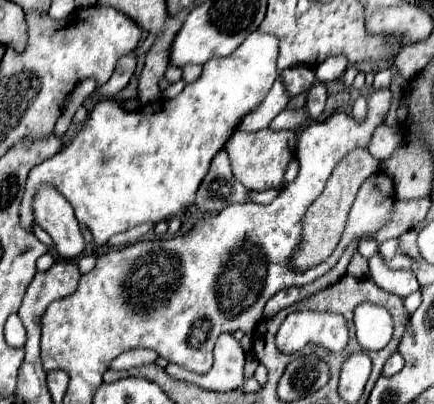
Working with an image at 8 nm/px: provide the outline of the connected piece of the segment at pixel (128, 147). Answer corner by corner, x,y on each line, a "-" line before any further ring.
253,31
237,51
225,59
211,59
203,65
197,81
187,83
175,99
159,99
137,111
123,111
115,101
103,99
89,113
79,135
57,155
37,165
27,179
21,203
21,225
31,229
34,223
33,199
39,185
53,185
73,205
75,217
85,225
97,245
105,245
115,233
123,233
141,223
159,223
173,217
179,209
193,205
195,189
207,175
211,159
223,149
225,141
237,129
241,119
257,109
277,79
277,41
271,35

